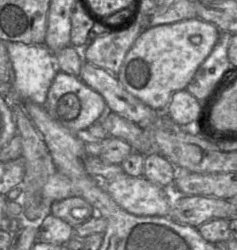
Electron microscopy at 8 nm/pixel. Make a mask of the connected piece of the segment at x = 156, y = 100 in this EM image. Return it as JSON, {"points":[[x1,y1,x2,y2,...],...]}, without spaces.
{"points":[[198,17,144,30,126,54,117,78,130,94,157,111,165,111,172,96,186,89,220,33,214,24]]}

